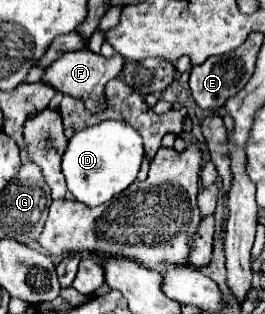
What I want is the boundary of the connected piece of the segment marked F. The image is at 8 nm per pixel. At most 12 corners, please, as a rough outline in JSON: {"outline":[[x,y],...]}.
{"outline":[[89,49],[65,53],[41,81],[99,109],[125,61]]}

